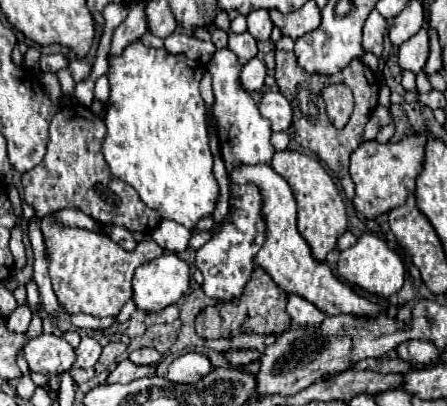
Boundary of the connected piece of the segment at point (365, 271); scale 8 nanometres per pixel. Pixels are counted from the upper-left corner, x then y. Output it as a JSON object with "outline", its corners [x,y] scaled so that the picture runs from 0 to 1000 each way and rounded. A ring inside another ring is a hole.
{"outline":[[[834,571],[812,576],[794,606],[785,606],[758,626],[754,670],[781,700],[794,700],[794,704],[812,709],[817,719],[839,724],[848,734],[875,734],[879,724],[888,724],[906,690],[906,660],[902,660],[897,635],[866,606],[866,596],[852,581],[843,581]]]}

